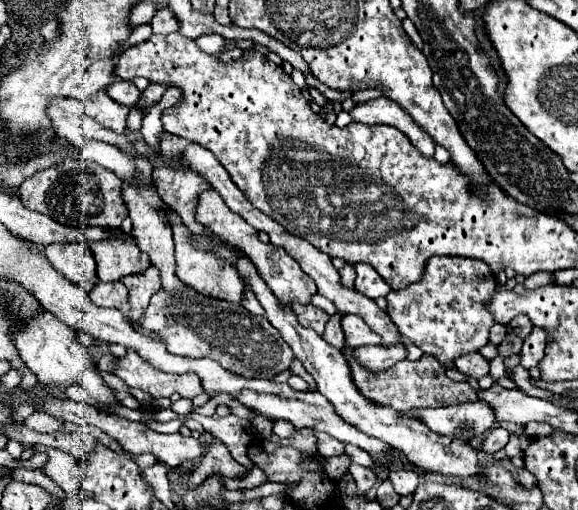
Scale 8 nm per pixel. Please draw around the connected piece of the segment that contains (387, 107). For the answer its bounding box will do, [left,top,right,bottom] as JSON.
[351,98,435,158]

